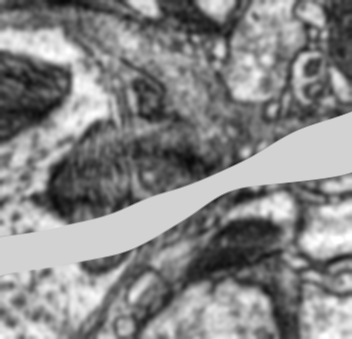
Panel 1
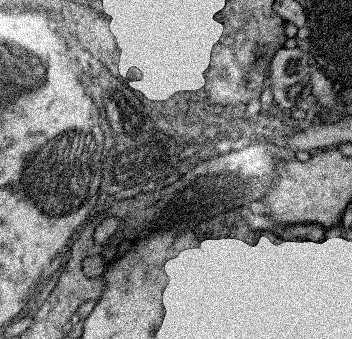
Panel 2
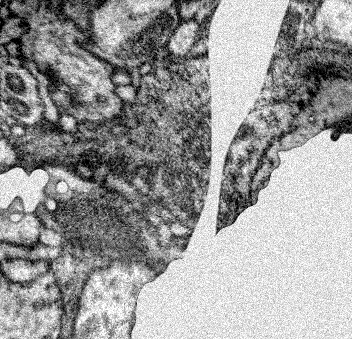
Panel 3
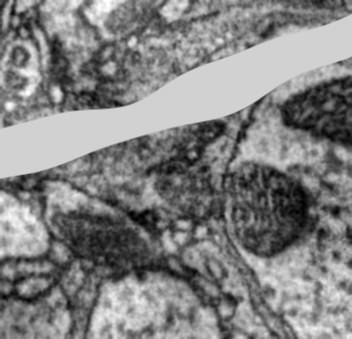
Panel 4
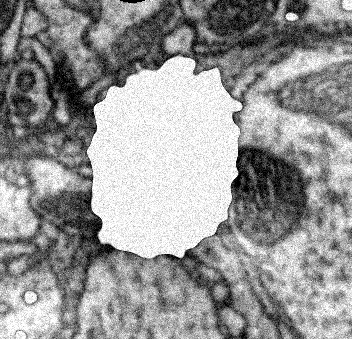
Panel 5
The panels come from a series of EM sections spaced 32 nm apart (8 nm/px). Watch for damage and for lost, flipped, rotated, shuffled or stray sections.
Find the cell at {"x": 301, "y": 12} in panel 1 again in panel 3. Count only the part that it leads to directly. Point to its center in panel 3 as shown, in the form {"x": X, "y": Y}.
{"x": 10, "y": 30}

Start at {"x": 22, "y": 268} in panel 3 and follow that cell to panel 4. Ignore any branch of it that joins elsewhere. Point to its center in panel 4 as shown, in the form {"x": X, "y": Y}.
{"x": 33, "y": 287}

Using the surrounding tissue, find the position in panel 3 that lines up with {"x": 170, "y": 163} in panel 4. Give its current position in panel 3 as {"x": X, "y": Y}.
{"x": 183, "y": 158}

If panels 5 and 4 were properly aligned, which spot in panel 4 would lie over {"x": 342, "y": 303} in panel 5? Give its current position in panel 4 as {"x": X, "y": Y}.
{"x": 345, "y": 313}

